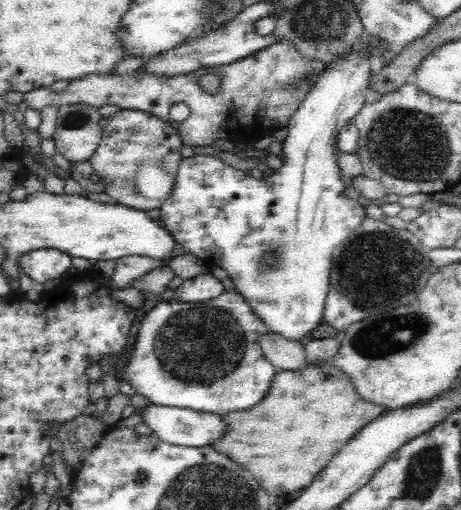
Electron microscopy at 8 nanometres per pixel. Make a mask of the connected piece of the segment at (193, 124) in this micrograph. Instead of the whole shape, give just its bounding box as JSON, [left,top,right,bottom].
[24,40,324,146]

